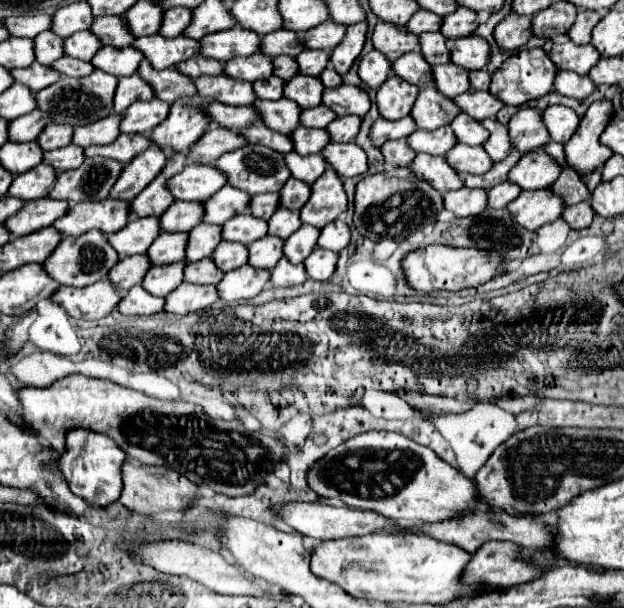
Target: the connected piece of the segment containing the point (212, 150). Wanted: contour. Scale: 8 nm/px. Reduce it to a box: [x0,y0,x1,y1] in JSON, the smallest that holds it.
[187,127,245,165]

